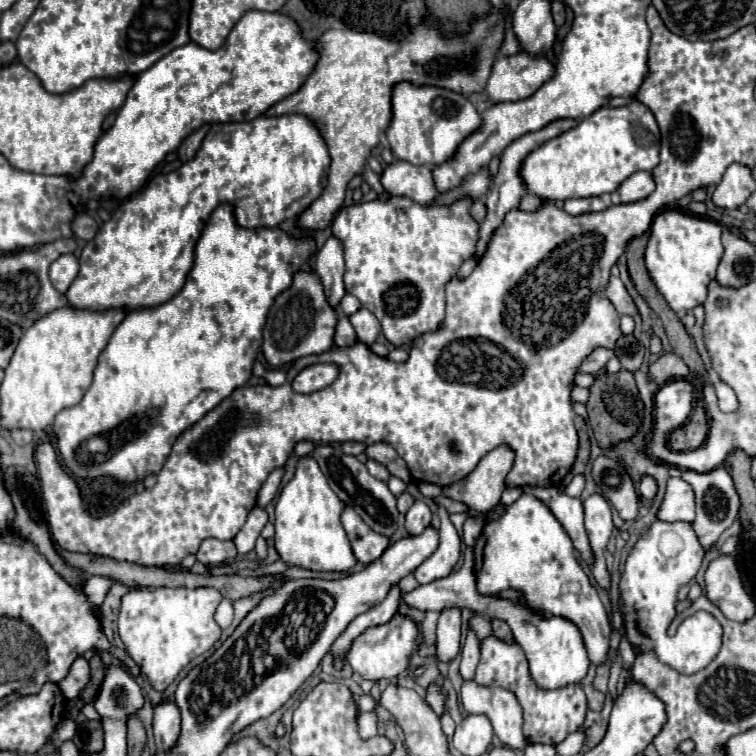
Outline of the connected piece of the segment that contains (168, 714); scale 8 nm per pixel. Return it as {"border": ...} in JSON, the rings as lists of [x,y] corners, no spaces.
{"border":[[[166,700],[154,708],[154,738],[160,752],[168,752],[176,746],[180,736],[180,712],[174,702]]]}

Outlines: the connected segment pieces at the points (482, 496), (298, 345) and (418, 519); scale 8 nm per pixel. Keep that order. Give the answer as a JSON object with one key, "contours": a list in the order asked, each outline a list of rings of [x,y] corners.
{"contours":[[[[506,444],[494,448],[492,452],[488,452],[488,456],[484,456],[484,460],[480,460],[480,464],[464,480],[452,484],[456,486],[456,500],[464,502],[470,510],[476,512],[492,510],[500,502],[500,496],[506,488],[506,476],[512,470],[512,466],[514,466],[514,450]]],[[[298,272],[292,286],[282,292],[268,312],[268,322],[264,326],[262,352],[270,366],[292,364],[294,360],[310,354],[322,354],[334,346],[334,330],[338,322],[338,312],[328,308],[324,300],[324,290],[320,288],[320,278],[316,274]]],[[[416,500],[416,502],[410,506],[410,510],[406,512],[406,530],[408,530],[410,534],[420,534],[430,522],[432,522],[432,512],[430,512],[430,508],[428,508],[424,502]]]]}

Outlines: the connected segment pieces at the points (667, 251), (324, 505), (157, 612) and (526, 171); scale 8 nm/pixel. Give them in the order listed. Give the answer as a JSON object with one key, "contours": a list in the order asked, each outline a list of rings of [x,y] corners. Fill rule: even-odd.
{"contours":[[[[668,210],[656,216],[650,228],[644,262],[652,282],[674,312],[686,312],[704,304],[708,284],[714,280],[720,256],[724,252],[720,234],[720,224],[706,218],[682,214],[678,210]]],[[[304,456],[296,464],[292,480],[282,488],[274,510],[274,548],[280,558],[298,568],[314,572],[346,572],[356,564],[348,538],[340,524],[340,498],[332,492],[324,474],[312,456]]],[[[132,588],[122,596],[118,634],[154,690],[164,692],[190,660],[220,638],[220,626],[214,620],[220,600],[222,594],[216,588]]],[[[632,100],[626,106],[612,108],[602,106],[582,122],[578,122],[572,130],[548,140],[540,148],[536,148],[526,160],[520,176],[528,192],[544,198],[544,200],[568,200],[568,198],[586,198],[586,196],[602,196],[614,192],[630,174],[638,170],[650,172],[660,162],[660,130],[654,114],[640,102]]]]}

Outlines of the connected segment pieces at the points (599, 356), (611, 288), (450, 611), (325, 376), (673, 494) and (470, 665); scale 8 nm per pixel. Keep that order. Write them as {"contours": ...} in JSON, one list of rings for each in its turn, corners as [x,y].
{"contours":[[[[596,348],[596,350],[580,364],[580,370],[578,370],[578,372],[582,372],[582,374],[596,374],[596,372],[600,372],[600,370],[604,368],[604,364],[606,364],[612,356],[614,356],[612,350],[608,350],[608,348]]],[[[610,276],[608,284],[606,284],[606,288],[604,288],[604,294],[606,294],[606,298],[612,302],[612,306],[616,308],[618,314],[628,314],[628,316],[636,314],[634,300],[632,300],[630,294],[626,292],[626,288],[624,288],[624,284],[622,284],[620,278]]],[[[444,608],[438,618],[438,660],[448,662],[460,652],[460,626],[462,626],[462,610],[460,608]]],[[[314,364],[304,368],[292,382],[292,388],[300,394],[310,394],[316,390],[326,388],[328,384],[332,384],[332,380],[336,380],[338,376],[338,368],[334,364]]],[[[670,478],[662,506],[658,508],[658,520],[662,522],[692,522],[694,520],[694,496],[692,488],[680,478]]],[[[474,630],[468,632],[464,646],[462,646],[462,662],[460,662],[460,676],[464,680],[472,680],[476,664],[480,660],[480,646],[478,646],[478,638],[474,634]]]]}

